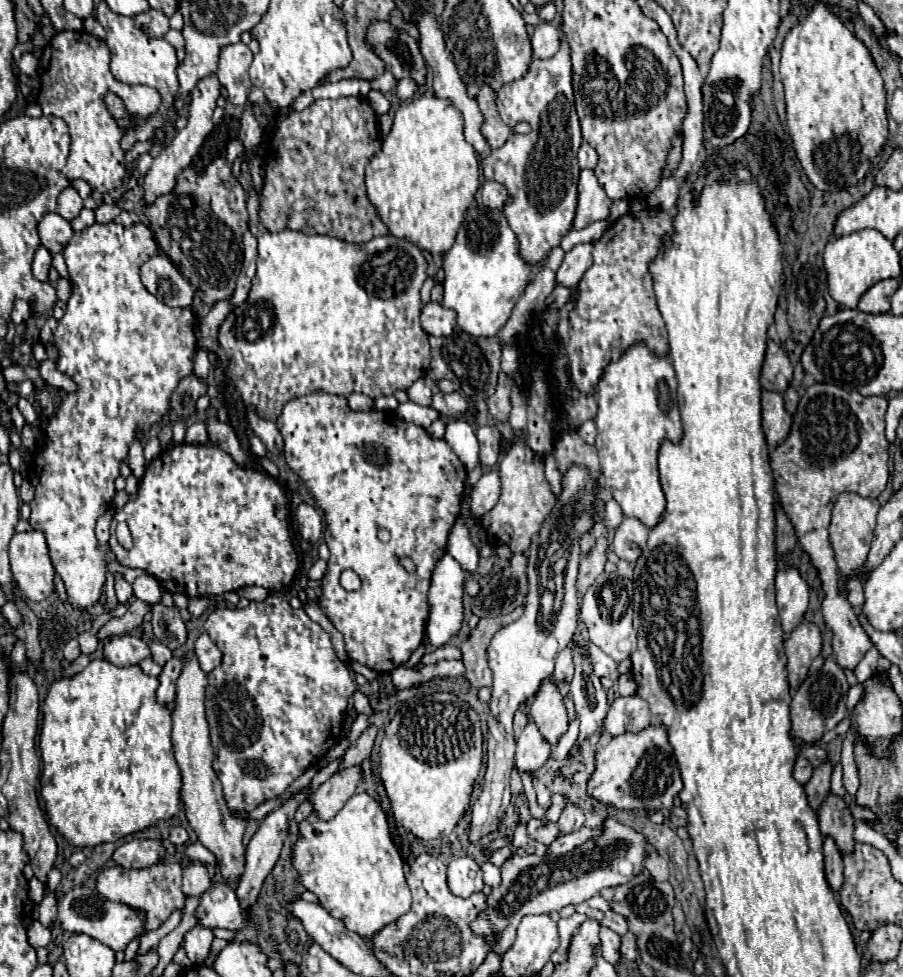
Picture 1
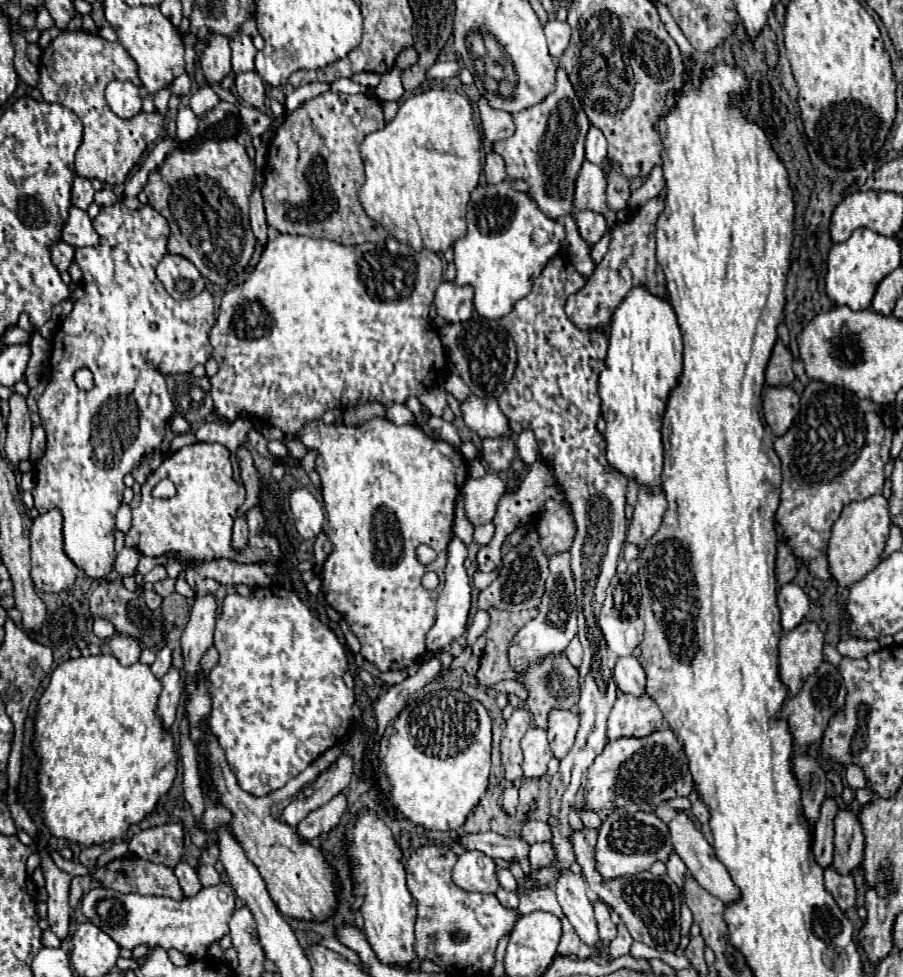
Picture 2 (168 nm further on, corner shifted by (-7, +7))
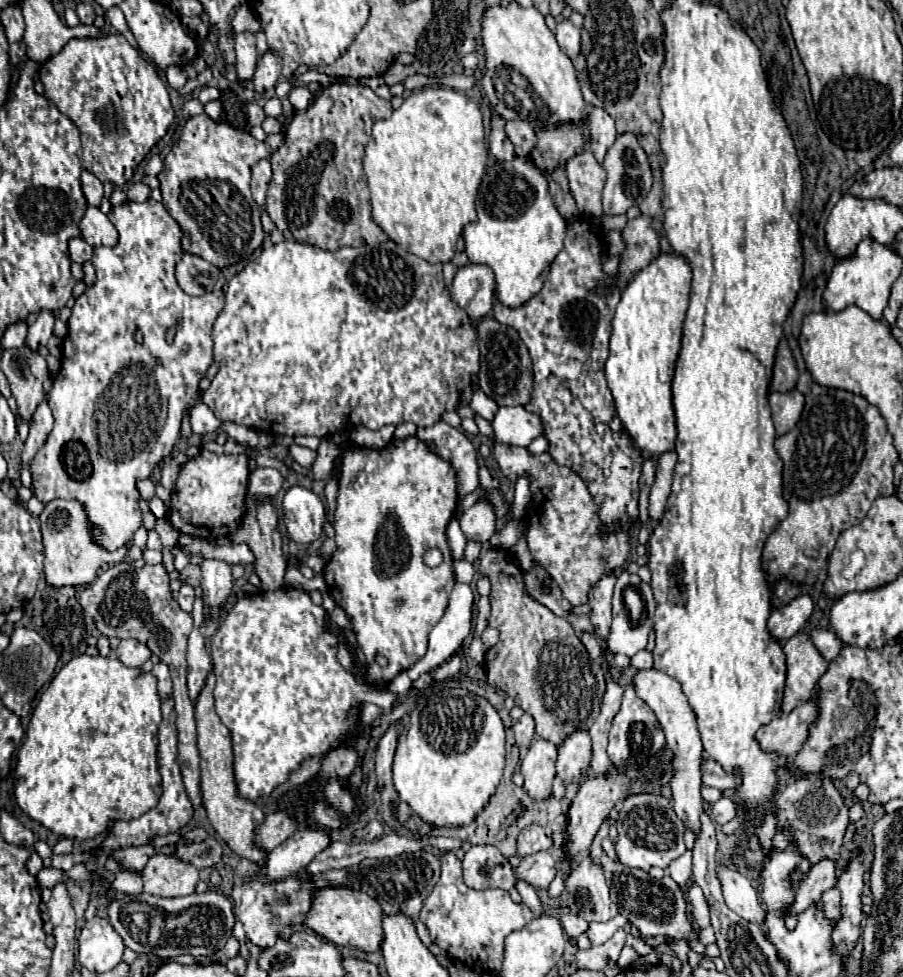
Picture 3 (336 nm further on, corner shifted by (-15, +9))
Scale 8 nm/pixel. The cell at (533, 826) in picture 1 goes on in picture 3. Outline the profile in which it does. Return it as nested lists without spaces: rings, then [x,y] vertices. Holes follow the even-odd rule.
[[[531,824],[531,826],[523,828],[519,834],[519,840],[517,840],[517,850],[521,856],[529,856],[539,850],[549,850],[551,846],[553,846],[553,842],[551,842],[549,830],[539,824]]]

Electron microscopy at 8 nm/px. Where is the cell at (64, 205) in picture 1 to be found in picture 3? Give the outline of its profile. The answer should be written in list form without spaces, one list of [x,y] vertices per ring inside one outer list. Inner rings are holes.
[[[83,170],[81,174],[81,186],[83,186],[83,194],[87,198],[89,206],[99,206],[103,200],[103,184],[97,176],[93,176],[91,172]]]

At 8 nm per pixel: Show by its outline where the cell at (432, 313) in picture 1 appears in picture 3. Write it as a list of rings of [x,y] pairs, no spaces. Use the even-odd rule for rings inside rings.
[[[467,264],[459,268],[451,286],[451,298],[471,320],[483,318],[491,312],[493,292],[493,272],[483,264]]]

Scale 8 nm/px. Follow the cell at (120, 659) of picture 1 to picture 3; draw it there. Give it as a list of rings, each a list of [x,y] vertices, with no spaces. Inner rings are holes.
[[[121,640],[117,646],[117,658],[131,668],[143,666],[151,658],[151,650],[137,640]]]

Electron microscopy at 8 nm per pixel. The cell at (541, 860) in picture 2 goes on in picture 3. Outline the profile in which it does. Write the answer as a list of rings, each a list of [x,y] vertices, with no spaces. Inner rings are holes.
[[[537,852],[525,856],[517,866],[517,878],[529,882],[535,888],[547,888],[557,874],[557,862],[551,852]]]

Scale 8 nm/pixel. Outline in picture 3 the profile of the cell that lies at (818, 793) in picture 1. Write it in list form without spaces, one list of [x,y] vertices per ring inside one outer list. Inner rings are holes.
[[[821,858],[811,872],[807,874],[807,878],[801,882],[799,890],[797,890],[797,898],[795,904],[791,906],[791,916],[787,916],[787,928],[795,928],[797,920],[795,914],[799,914],[801,910],[805,910],[807,906],[815,904],[815,900],[821,898],[821,894],[829,888],[833,888],[837,882],[837,874],[835,874],[835,860],[831,858]]]

